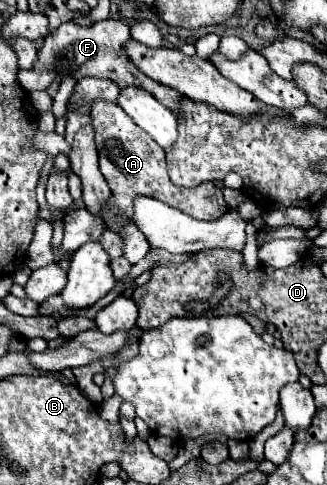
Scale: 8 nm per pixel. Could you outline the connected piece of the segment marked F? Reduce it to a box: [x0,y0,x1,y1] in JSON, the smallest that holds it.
[18,19,182,111]

